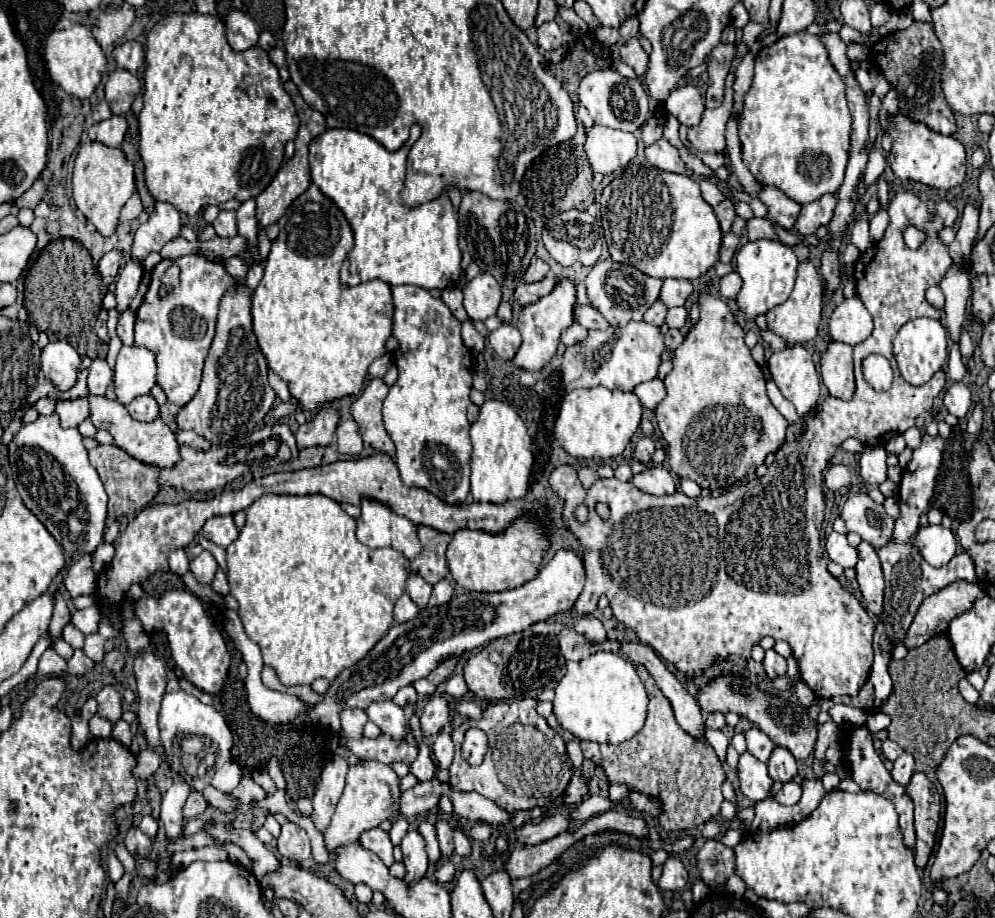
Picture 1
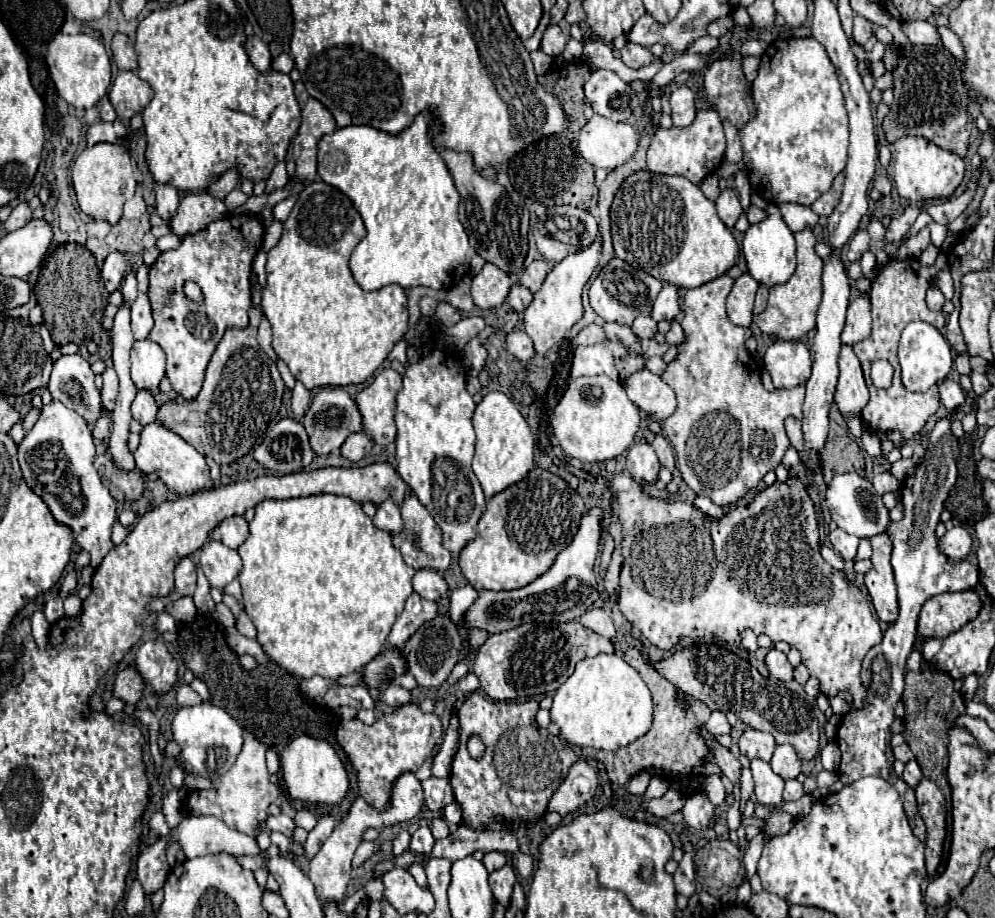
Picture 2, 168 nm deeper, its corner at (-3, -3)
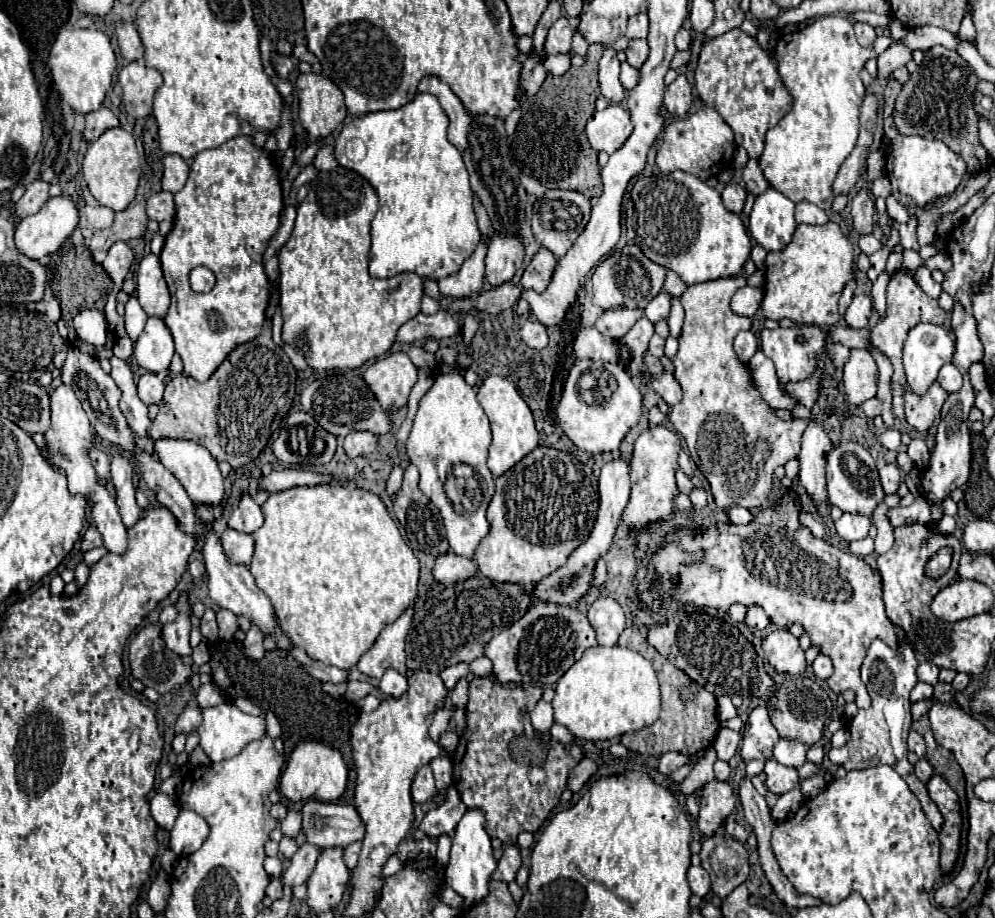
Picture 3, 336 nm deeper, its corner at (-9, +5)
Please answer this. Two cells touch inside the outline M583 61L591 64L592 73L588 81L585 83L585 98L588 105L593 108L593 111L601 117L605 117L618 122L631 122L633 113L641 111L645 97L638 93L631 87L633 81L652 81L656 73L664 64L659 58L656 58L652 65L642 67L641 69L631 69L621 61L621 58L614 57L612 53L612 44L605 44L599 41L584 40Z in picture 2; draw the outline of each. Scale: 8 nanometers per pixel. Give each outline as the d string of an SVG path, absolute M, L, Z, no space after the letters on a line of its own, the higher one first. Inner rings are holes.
M584 40L583 61L591 64L592 70L606 69L614 71L620 79L626 83L633 83L633 81L652 81L656 73L664 64L659 58L656 58L652 65L642 67L641 69L631 69L621 61L621 58L614 57L612 53L612 44L605 44L599 41Z
M606 69L592 70L584 86L586 102L594 113L615 123L633 121L633 113L641 111L645 100L630 83Z

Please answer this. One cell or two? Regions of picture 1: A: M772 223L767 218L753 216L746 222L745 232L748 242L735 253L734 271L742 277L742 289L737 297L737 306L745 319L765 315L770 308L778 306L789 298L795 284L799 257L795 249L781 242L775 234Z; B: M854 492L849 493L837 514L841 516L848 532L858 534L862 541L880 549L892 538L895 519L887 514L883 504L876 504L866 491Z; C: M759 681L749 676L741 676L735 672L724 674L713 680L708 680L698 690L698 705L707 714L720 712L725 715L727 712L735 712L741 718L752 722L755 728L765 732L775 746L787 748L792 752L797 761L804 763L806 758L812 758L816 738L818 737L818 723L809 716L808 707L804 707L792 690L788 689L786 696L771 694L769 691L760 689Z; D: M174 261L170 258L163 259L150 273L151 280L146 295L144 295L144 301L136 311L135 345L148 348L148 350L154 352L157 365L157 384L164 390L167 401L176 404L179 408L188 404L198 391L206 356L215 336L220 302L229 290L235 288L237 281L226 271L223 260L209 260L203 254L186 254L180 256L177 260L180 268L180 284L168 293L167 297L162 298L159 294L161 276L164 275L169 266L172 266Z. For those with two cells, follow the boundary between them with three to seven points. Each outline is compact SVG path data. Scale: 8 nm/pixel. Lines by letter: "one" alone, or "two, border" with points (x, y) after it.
A: two, border (777, 239), (762, 237), (748, 241)
B: one
C: one
D: one

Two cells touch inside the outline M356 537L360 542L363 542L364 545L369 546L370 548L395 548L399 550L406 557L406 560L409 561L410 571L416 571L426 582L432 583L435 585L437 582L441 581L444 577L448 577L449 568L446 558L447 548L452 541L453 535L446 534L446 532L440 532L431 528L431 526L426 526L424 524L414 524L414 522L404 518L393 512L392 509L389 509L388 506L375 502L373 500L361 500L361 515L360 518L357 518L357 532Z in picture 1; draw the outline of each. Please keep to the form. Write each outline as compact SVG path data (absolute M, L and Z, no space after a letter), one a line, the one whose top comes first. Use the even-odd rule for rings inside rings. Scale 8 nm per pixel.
M361 500L356 537L370 548L395 548L413 560L421 551L414 522L373 500Z
M424 524L416 525L416 530L421 551L413 560L409 560L410 571L418 572L426 582L435 585L444 577L448 577L446 553L453 535Z

